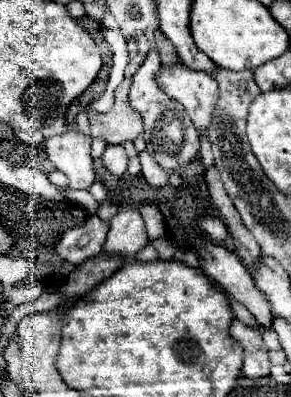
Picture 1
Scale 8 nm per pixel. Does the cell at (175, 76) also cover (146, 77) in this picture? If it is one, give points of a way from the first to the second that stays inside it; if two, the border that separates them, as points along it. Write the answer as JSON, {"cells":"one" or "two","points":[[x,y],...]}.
{"cells":"two","points":[[162,65],[157,76],[157,82],[161,90],[164,90],[164,93],[167,93],[170,97],[184,105],[199,136]]}

